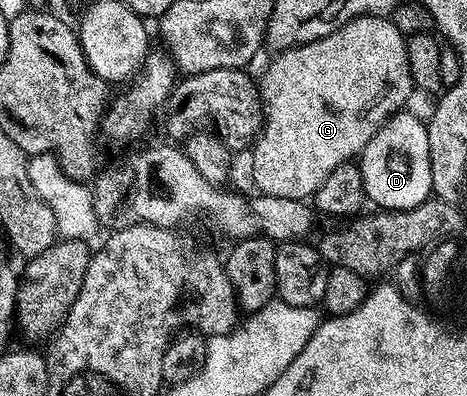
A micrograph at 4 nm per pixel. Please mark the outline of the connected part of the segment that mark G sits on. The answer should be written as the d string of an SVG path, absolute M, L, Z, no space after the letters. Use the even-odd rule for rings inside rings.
M385 16L356 17L328 36L315 38L310 44L287 49L288 54L290 54L290 83L278 83L278 97L274 97L272 106L266 109L266 117L272 121L272 163L286 163L286 179L302 179L302 185L316 185L320 188L335 169L351 162L363 152L365 146L384 125L384 122L403 106L401 103L407 97L408 89L413 88L408 57L405 54L405 43L404 35L394 27L389 18Z

